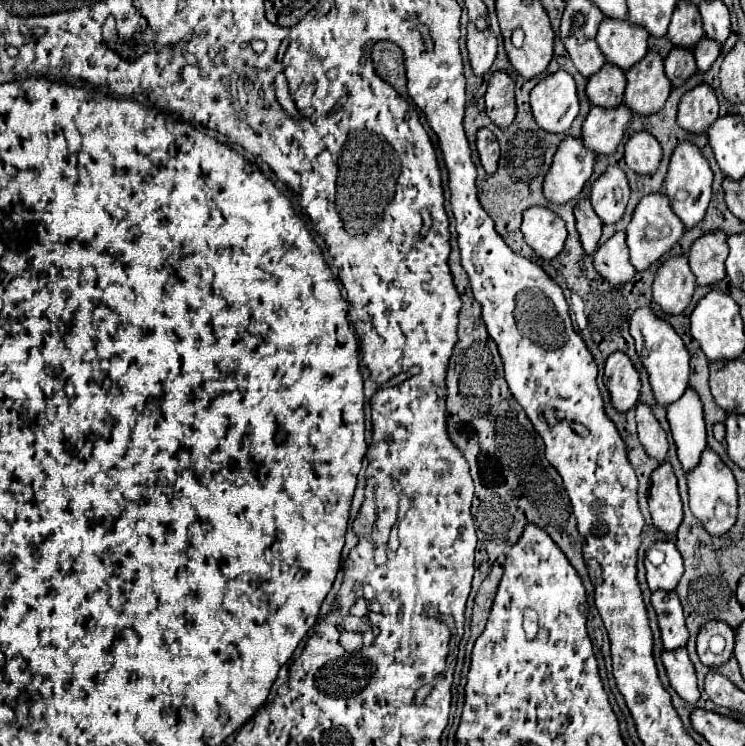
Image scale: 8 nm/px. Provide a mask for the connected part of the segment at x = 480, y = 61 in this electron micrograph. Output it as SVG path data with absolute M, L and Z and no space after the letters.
M472 22L468 24L468 40L466 50L470 58L470 66L476 76L482 76L490 70L496 58L496 36L490 28L478 30Z

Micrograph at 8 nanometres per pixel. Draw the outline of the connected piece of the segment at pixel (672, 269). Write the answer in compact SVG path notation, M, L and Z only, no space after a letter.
M686 256L670 258L658 268L654 280L654 302L660 304L662 312L670 316L682 314L688 308L694 290L694 274Z

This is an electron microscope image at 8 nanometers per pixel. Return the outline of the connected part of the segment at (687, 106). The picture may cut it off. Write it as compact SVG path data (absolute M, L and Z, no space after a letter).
M700 84L686 92L678 108L678 126L688 134L706 134L716 122L718 100L708 84Z

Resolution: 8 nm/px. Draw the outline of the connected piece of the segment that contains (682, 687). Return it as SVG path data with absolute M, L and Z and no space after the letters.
M678 648L674 652L664 650L662 662L666 666L670 686L678 692L678 696L688 704L696 704L700 700L700 690L696 684L696 670L688 658L688 652L684 648Z

